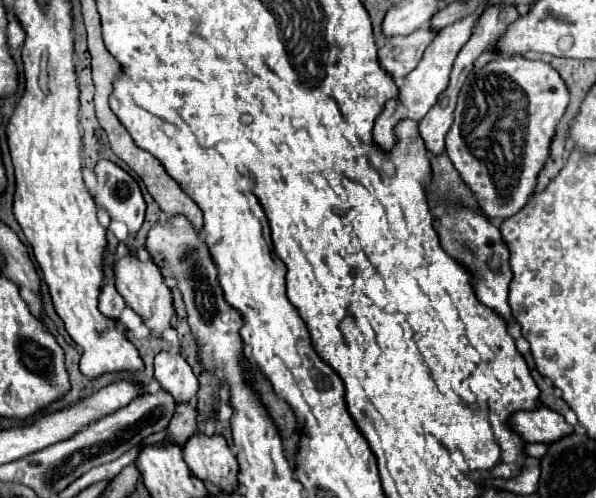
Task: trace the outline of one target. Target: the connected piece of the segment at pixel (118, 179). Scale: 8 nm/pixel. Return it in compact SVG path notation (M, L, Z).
M101 159L95 165L95 175L97 205L109 213L111 221L125 223L129 235L135 235L145 219L145 201L137 181L125 169L107 159Z

